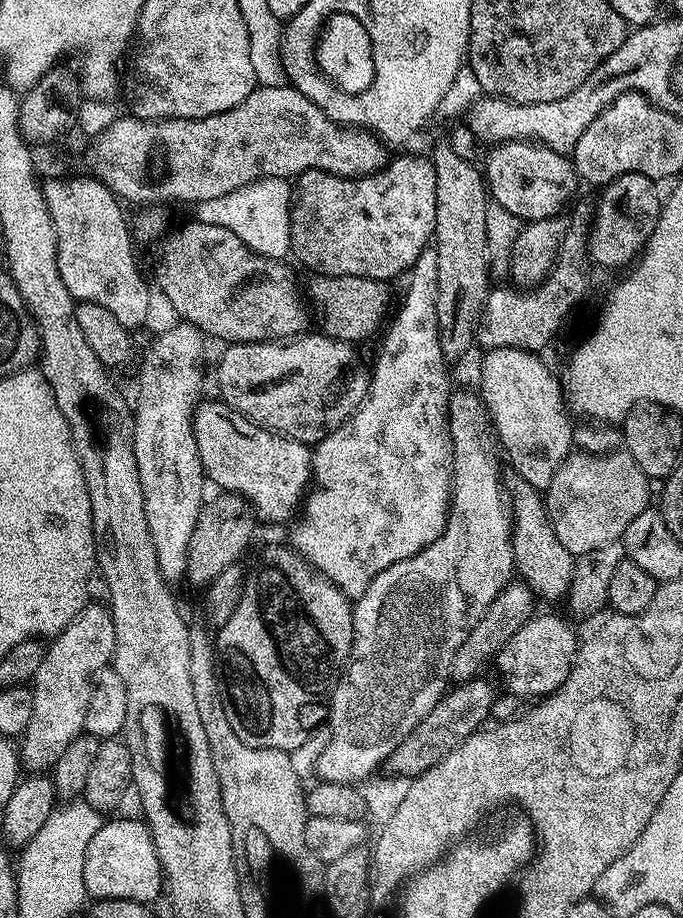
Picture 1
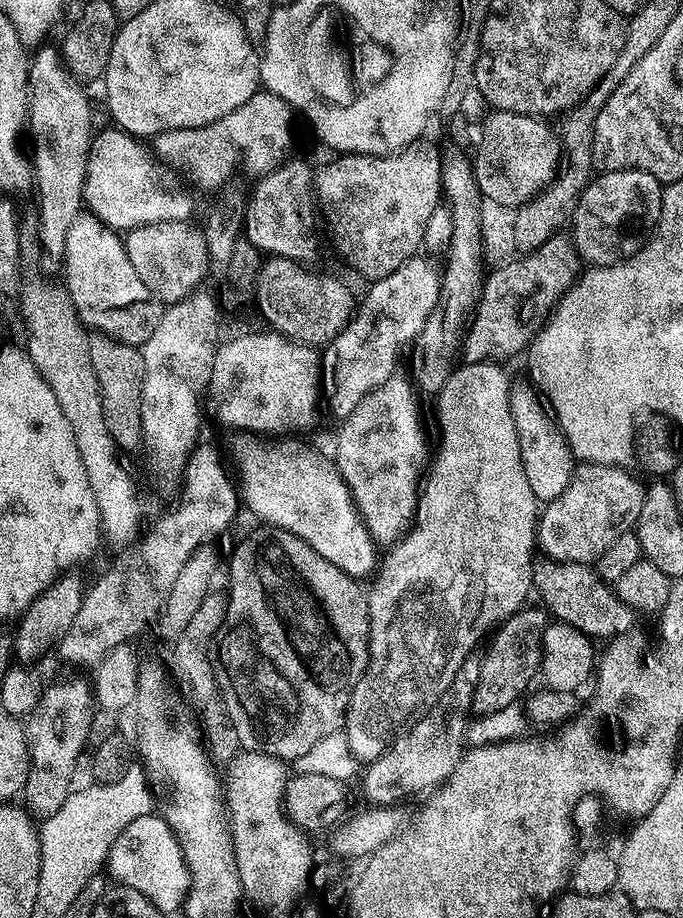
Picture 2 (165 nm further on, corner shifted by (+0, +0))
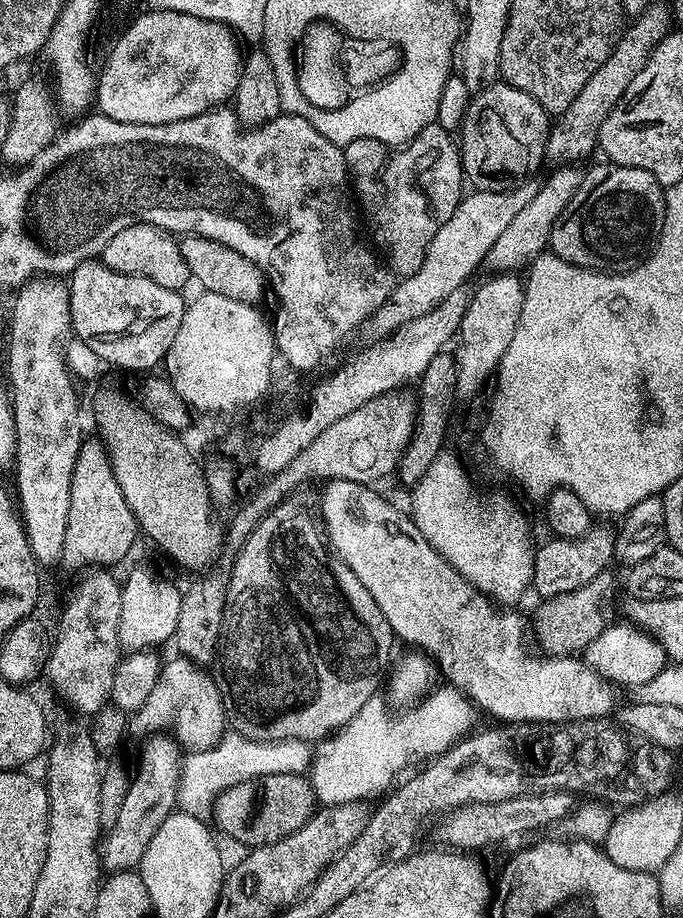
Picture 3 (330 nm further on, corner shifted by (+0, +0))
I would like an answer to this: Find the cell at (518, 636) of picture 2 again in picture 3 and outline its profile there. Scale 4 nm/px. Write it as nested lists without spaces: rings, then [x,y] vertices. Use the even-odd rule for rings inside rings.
[[[605,570],[598,574],[590,582],[586,582],[578,589],[569,592],[558,593],[556,596],[550,596],[539,601],[540,609],[536,612],[536,640],[540,643],[539,651],[551,656],[571,656],[583,653],[588,648],[590,642],[594,638],[598,638],[598,634],[602,634],[602,630],[606,627],[604,620],[604,599],[612,592],[612,576],[611,571]]]

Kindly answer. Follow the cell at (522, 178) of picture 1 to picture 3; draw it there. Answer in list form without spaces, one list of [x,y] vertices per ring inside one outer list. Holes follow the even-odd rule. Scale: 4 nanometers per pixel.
[[[498,82],[486,90],[475,93],[472,105],[468,107],[468,113],[464,119],[462,137],[462,159],[464,162],[464,175],[467,183],[473,189],[482,192],[503,192],[531,177],[532,172],[540,168],[540,163],[545,163],[548,150],[548,129],[550,127],[550,113],[530,94],[518,90],[514,86]]]

